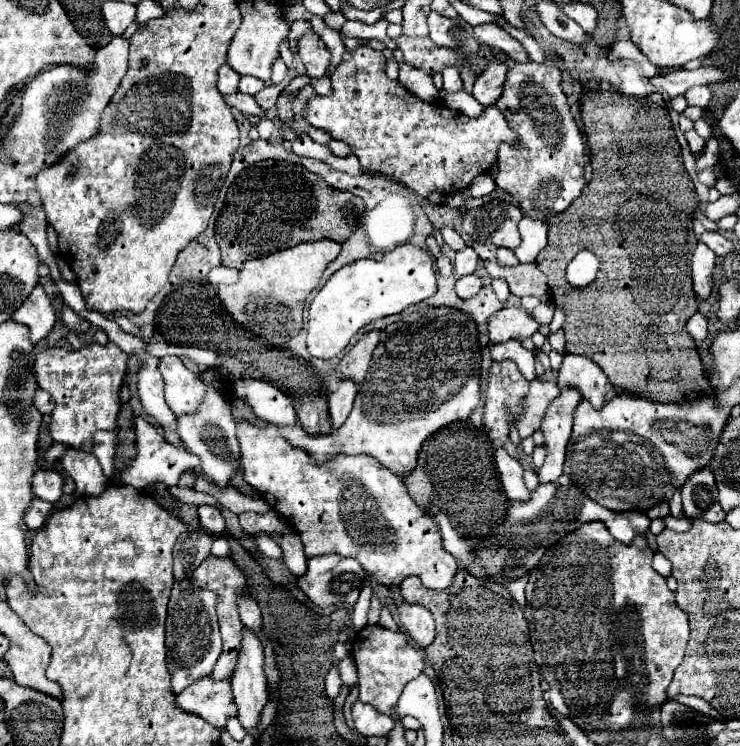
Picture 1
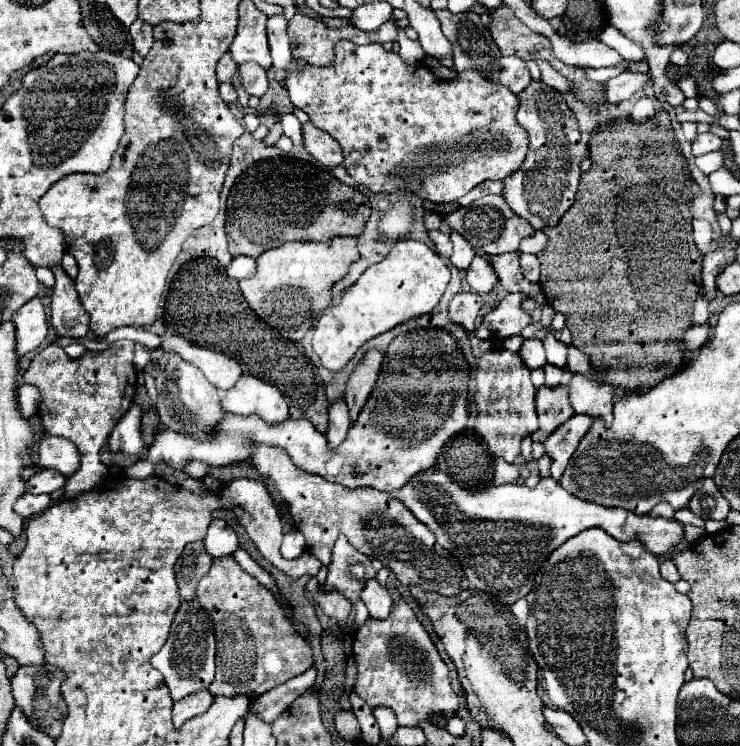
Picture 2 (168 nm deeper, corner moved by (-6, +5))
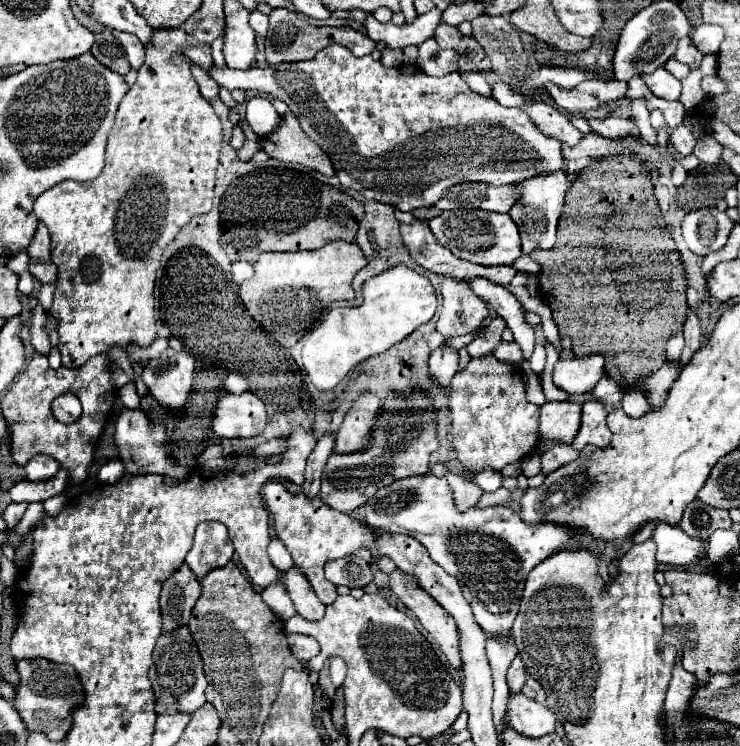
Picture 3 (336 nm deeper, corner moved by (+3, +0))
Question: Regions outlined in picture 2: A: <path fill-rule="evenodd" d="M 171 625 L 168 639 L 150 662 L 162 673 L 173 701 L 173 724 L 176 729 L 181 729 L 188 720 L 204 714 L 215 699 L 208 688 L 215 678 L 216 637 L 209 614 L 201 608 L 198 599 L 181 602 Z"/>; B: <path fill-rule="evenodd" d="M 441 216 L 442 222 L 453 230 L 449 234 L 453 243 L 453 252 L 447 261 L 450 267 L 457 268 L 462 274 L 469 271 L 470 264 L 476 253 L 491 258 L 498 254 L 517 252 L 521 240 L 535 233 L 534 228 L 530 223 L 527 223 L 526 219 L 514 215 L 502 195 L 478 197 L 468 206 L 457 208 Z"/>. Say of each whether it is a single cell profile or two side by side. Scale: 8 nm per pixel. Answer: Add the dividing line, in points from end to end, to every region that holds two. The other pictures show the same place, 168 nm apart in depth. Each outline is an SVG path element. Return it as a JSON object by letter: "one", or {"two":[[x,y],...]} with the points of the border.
{"A":{"two":[[207,689],[194,691],[173,702]]},"B":{"two":[[453,232],[457,232],[477,252]]}}

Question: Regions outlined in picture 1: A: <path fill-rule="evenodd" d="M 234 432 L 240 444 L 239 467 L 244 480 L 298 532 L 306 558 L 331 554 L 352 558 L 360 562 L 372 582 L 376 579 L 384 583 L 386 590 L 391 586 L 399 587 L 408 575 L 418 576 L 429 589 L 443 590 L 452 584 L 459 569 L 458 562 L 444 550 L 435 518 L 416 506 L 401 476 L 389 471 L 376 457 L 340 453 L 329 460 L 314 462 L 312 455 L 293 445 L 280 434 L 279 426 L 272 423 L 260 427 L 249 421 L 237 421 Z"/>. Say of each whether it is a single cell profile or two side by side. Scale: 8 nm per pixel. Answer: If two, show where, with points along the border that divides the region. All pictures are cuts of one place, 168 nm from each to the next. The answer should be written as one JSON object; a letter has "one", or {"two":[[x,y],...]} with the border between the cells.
{"A":"one"}

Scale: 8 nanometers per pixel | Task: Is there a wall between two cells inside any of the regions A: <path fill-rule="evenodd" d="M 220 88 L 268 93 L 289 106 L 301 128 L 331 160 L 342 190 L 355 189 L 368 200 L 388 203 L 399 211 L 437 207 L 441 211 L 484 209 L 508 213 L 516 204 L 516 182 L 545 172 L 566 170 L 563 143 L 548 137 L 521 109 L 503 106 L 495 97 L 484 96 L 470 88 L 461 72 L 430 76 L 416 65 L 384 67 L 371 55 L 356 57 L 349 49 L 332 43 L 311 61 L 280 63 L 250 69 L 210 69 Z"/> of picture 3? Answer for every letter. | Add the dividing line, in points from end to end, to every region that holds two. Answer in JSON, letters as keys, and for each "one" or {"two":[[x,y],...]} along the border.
{"A":{"two":[[514,185],[511,183],[496,185],[480,181],[460,182],[450,188],[434,205]]}}

